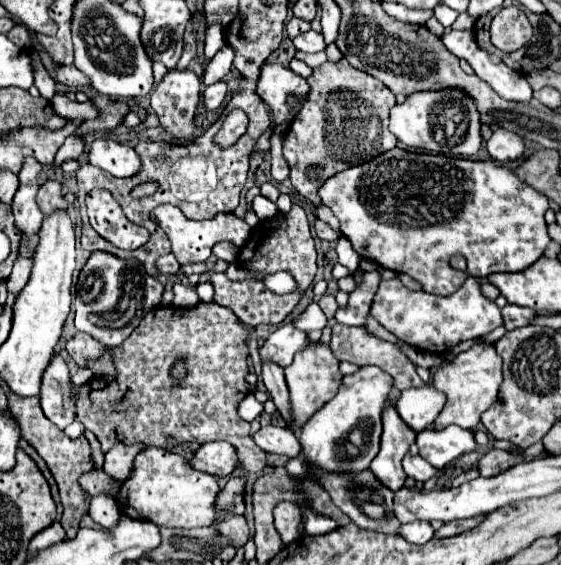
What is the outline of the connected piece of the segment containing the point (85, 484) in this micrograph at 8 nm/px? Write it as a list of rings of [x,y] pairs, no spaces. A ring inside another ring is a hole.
[[[95,469],[87,475],[81,477],[81,487],[89,493],[89,495],[97,495],[99,491],[111,491],[111,495],[117,495],[117,487],[111,487],[111,479],[101,471],[101,469]]]

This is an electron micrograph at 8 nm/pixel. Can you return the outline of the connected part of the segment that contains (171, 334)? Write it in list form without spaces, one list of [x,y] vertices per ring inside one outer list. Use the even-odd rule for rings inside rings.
[[[204,302],[193,309],[179,309],[173,305],[155,307],[143,317],[143,323],[139,323],[129,339],[113,349],[113,363],[117,367],[117,375],[93,377],[77,389],[77,419],[85,425],[85,429],[97,435],[105,453],[117,441],[127,445],[143,441],[149,447],[171,447],[183,441],[195,441],[199,445],[207,441],[229,441],[237,449],[239,463],[247,471],[263,471],[265,453],[255,445],[249,433],[249,423],[237,415],[237,405],[251,387],[245,381],[249,375],[245,331],[231,309]],[[177,355],[187,361],[187,377],[181,385],[175,385],[169,377],[169,367]]]

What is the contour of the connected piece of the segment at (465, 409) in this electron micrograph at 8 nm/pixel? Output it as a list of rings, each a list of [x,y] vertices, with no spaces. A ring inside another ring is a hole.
[[[473,345],[471,349],[459,353],[453,361],[439,367],[433,375],[433,387],[437,391],[443,391],[447,397],[447,403],[439,417],[435,419],[435,429],[445,429],[447,425],[459,425],[463,429],[473,429],[481,421],[481,413],[487,411],[495,399],[501,385],[501,359],[495,353],[493,345]]]

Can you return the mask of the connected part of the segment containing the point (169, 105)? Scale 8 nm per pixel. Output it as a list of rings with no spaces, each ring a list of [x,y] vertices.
[[[169,71],[163,81],[157,85],[157,89],[151,93],[151,107],[157,113],[159,125],[175,139],[193,141],[197,133],[195,125],[195,111],[201,103],[201,81],[193,71]]]

